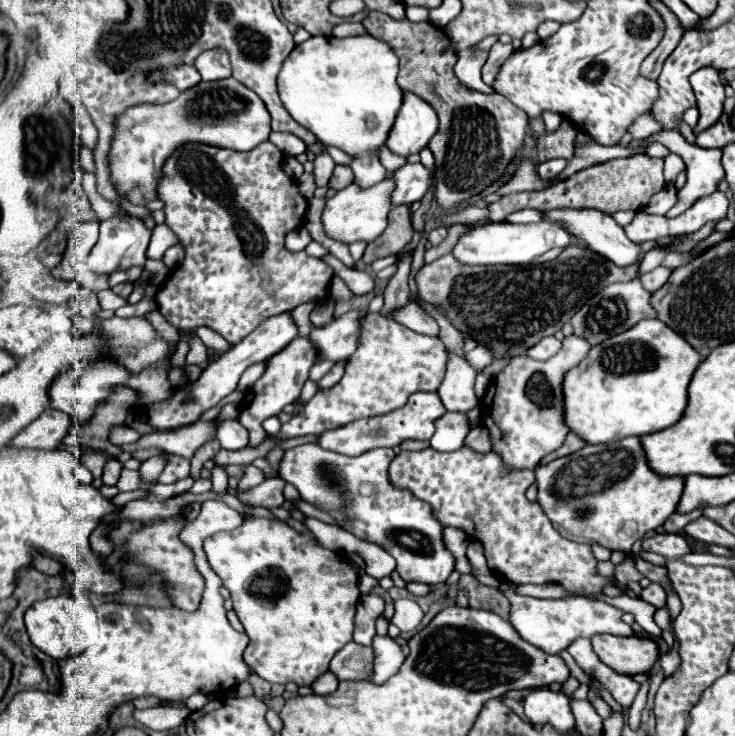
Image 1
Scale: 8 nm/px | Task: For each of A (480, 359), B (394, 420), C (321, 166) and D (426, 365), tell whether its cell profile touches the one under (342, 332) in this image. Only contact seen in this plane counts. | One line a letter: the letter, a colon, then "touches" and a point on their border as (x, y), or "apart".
A: apart
B: apart
C: apart
D: touches (360, 335)

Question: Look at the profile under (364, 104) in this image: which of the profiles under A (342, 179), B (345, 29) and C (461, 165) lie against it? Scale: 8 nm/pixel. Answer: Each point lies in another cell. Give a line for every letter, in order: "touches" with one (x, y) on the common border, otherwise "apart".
A: touches (352, 172)
B: touches (348, 36)
C: touches (393, 52)

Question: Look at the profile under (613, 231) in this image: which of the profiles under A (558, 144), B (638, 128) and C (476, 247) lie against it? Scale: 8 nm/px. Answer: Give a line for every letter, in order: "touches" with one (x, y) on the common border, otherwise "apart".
A: apart
B: apart
C: touches (559, 226)

